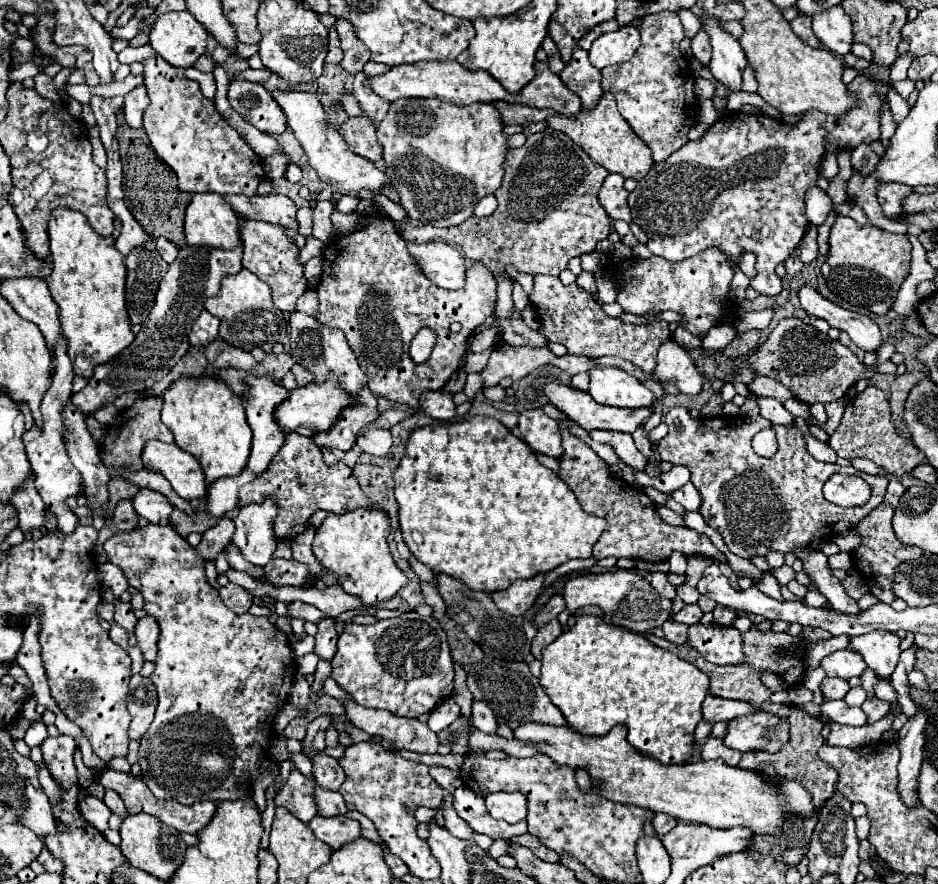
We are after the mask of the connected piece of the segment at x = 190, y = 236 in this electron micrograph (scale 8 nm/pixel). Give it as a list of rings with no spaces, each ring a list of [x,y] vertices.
[[[197,193],[185,211],[185,237],[189,245],[205,247],[235,247],[237,215],[223,195]]]

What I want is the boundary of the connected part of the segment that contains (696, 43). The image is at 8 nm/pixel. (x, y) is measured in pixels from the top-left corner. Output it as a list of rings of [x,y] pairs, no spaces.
[[[699,31],[691,39],[691,49],[693,49],[693,55],[695,55],[695,59],[699,63],[709,65],[709,59],[711,59],[711,43],[709,43],[709,35],[705,31]]]

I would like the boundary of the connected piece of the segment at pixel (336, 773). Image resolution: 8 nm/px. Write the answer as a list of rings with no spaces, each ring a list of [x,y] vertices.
[[[317,753],[311,761],[313,761],[313,777],[315,777],[317,787],[337,791],[341,783],[345,781],[345,773],[339,767],[337,759],[327,757],[325,753]]]

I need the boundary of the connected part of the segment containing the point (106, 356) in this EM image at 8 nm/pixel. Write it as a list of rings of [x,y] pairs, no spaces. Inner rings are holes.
[[[57,207],[51,213],[49,241],[53,259],[49,291],[53,291],[61,311],[61,331],[69,339],[73,369],[85,377],[85,373],[91,375],[97,365],[113,359],[135,339],[125,307],[125,257],[115,249],[113,237],[101,237],[91,229],[83,213],[67,207]]]

